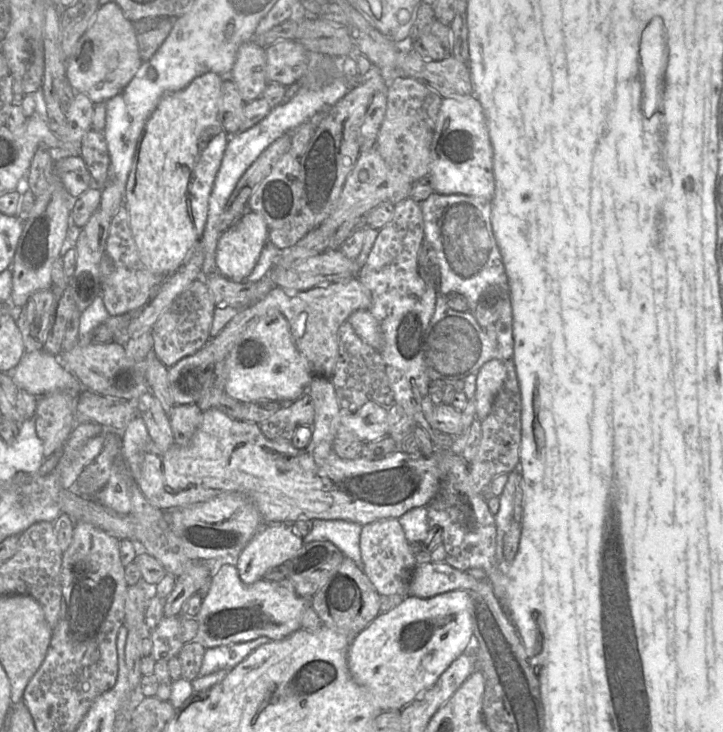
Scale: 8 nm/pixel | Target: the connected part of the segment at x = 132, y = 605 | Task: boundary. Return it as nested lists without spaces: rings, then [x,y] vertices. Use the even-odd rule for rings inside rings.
[[[144,580],[137,584],[128,586],[125,605],[124,625],[128,630],[136,630],[141,638],[150,637],[150,633],[145,625],[145,613],[150,599],[155,595],[155,585],[149,585]]]

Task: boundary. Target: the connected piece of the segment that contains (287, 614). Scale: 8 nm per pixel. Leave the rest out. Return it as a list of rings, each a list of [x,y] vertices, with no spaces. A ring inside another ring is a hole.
[[[221,565],[212,578],[210,588],[203,595],[201,609],[197,615],[197,640],[206,648],[242,643],[261,636],[272,641],[281,640],[302,629],[303,612],[310,599],[297,594],[288,579],[267,581],[260,579],[253,584],[244,584],[235,566]]]

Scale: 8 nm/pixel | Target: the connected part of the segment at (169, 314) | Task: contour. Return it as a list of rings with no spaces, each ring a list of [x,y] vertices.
[[[196,279],[178,295],[152,327],[153,351],[158,359],[171,367],[186,356],[203,348],[210,339],[210,328],[216,308],[203,279]]]

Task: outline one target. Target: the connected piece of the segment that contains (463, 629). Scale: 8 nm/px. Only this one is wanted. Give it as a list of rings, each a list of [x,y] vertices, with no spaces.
[[[454,590],[432,598],[408,595],[399,606],[380,613],[351,639],[349,671],[383,712],[401,710],[435,684],[450,664],[466,652],[472,636],[468,591]]]

